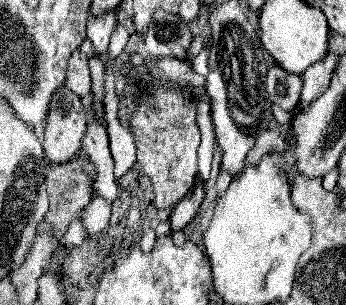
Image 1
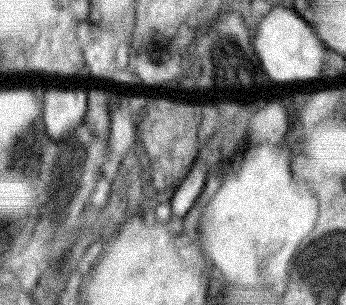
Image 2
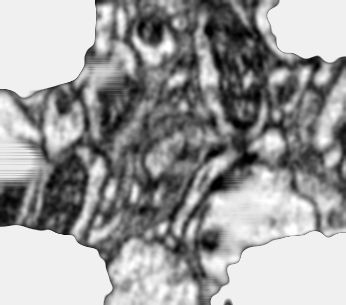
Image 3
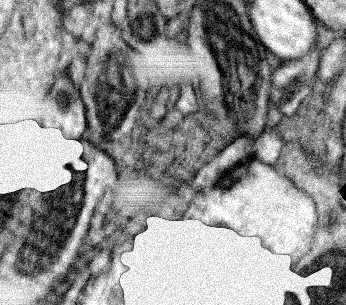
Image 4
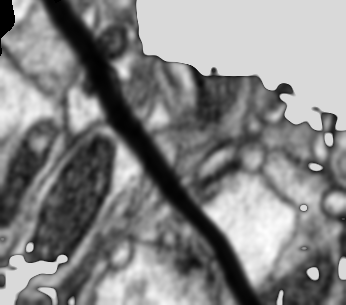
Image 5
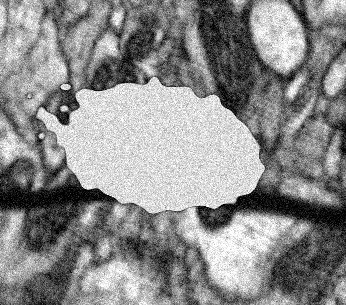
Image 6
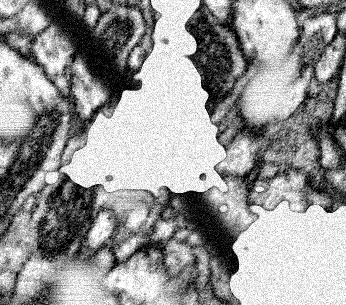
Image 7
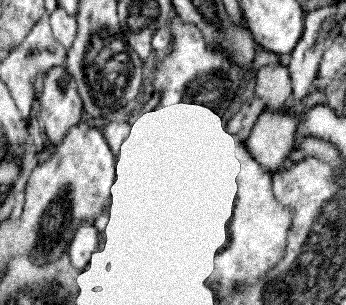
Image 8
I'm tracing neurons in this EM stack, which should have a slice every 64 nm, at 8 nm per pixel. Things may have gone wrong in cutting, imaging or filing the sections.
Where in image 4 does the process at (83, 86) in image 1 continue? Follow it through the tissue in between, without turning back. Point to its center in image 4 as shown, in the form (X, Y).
(79, 66)

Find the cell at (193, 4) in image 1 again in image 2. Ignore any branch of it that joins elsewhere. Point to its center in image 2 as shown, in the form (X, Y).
(182, 40)

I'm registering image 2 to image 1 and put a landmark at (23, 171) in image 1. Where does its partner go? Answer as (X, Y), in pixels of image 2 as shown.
(24, 149)

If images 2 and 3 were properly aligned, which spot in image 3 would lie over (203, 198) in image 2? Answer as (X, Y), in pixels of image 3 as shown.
(203, 208)

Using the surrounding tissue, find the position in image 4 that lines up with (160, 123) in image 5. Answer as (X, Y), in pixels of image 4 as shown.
(188, 108)

